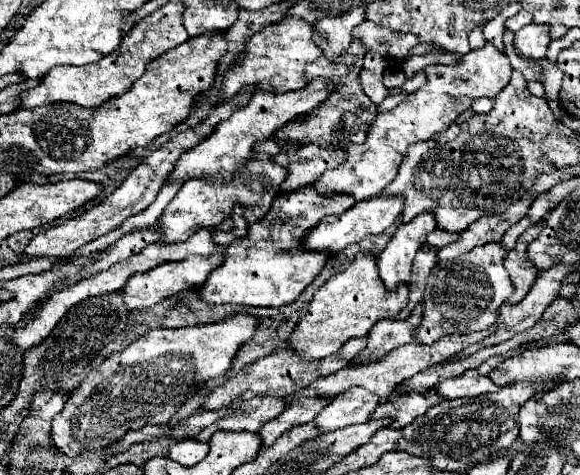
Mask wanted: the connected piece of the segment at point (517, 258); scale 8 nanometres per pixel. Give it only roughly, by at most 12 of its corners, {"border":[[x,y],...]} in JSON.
{"border":[[544,220],[530,226],[510,250],[508,270],[514,294],[508,304],[520,302],[530,292],[536,276],[528,260],[528,244],[540,236]]}

